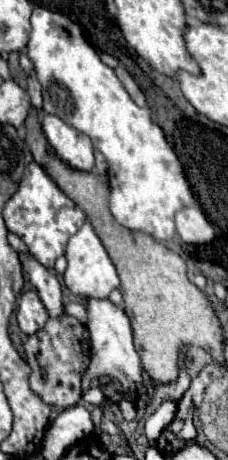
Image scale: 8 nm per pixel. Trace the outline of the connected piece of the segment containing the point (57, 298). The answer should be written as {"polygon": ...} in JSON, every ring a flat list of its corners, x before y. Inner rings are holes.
{"polygon":[[19,253,19,259,21,259,25,275,29,277,31,285,37,289,49,315,51,317,65,315,63,303,61,303,61,285,57,281,57,277,51,275,41,263,37,263,37,259,31,253]]}

